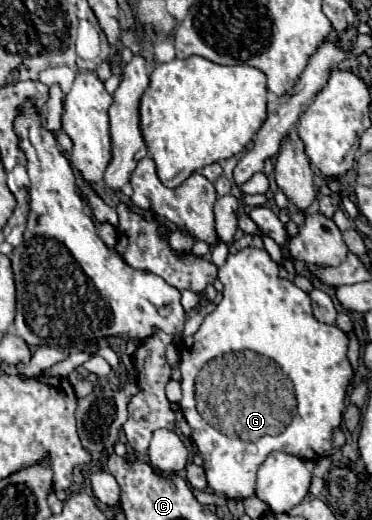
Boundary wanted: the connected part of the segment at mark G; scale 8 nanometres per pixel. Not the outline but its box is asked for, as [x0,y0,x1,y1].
[180,247,352,499]

